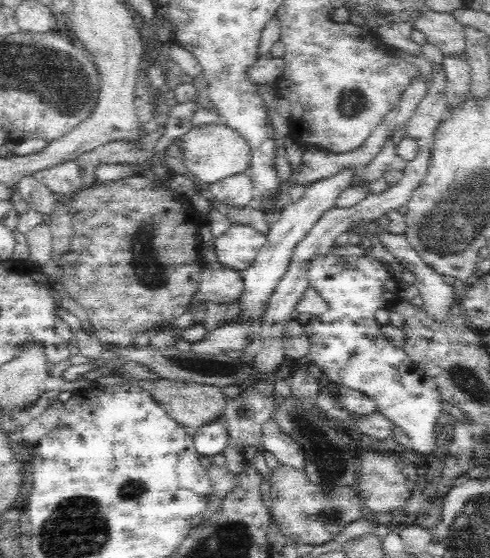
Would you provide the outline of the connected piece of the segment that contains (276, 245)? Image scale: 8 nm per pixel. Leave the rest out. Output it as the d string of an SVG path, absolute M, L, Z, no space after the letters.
M344 169L336 175L312 182L309 186L306 186L306 191L301 198L292 199L292 203L286 209L282 209L276 221L269 227L267 243L260 249L255 260L242 274L243 292L239 298L239 304L240 313L243 317L260 319L260 315L263 315L270 303L271 295L288 270L292 252L298 246L298 243L308 235L310 229L316 225L318 219L326 211L335 208L336 199L346 187L349 187L352 179L356 179L356 171Z

